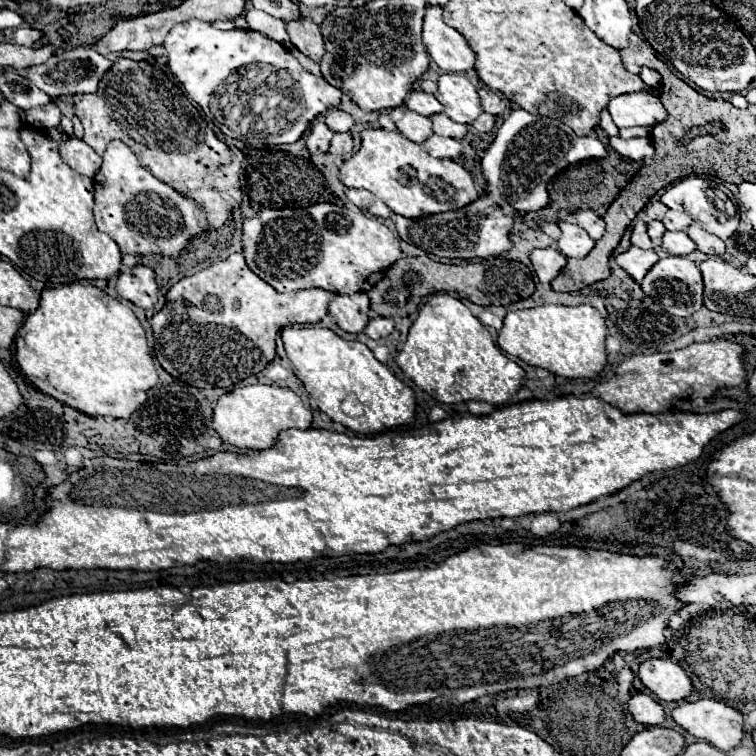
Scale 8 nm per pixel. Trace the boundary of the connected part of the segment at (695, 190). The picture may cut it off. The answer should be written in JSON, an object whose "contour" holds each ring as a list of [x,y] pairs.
{"contour":[[[688,175],[676,183],[672,183],[670,187],[664,189],[660,201],[666,205],[666,207],[672,207],[672,201],[682,205],[690,217],[700,223],[708,233],[712,235],[718,235],[720,239],[728,239],[736,227],[738,227],[738,221],[740,221],[740,209],[738,209],[738,201],[734,197],[734,193],[726,187],[724,181],[716,179],[716,177],[698,177],[698,175]]]}

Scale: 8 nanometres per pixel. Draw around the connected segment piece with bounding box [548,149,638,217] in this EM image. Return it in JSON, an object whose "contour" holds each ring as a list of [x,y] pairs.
{"contour":[[[608,149],[608,155],[598,161],[588,163],[578,163],[566,167],[562,173],[558,173],[550,183],[548,183],[548,195],[550,195],[550,207],[554,209],[566,209],[568,213],[576,209],[592,209],[596,215],[604,215],[610,203],[618,197],[618,193],[628,185],[632,179],[632,173],[636,175],[638,163],[632,163],[624,159],[620,153],[614,149]]]}

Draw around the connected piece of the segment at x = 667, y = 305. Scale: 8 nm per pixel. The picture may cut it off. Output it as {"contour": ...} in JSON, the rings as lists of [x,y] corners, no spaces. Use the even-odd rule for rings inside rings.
{"contour":[[[670,255],[660,259],[644,277],[644,281],[640,283],[642,291],[654,299],[654,303],[670,313],[670,315],[678,315],[678,317],[688,317],[694,311],[698,311],[702,307],[702,291],[704,291],[704,281],[702,281],[702,273],[698,269],[698,265],[694,261],[690,261],[688,257],[682,255]]]}

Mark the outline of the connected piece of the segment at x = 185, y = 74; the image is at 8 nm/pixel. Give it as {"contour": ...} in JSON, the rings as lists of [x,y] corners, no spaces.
{"contour":[[[190,19],[178,23],[166,35],[164,49],[168,51],[168,69],[172,71],[176,83],[202,107],[206,117],[226,137],[240,139],[252,147],[296,143],[318,113],[338,107],[342,99],[340,89],[332,87],[324,77],[306,71],[284,45],[256,31],[220,31],[206,21]]]}

